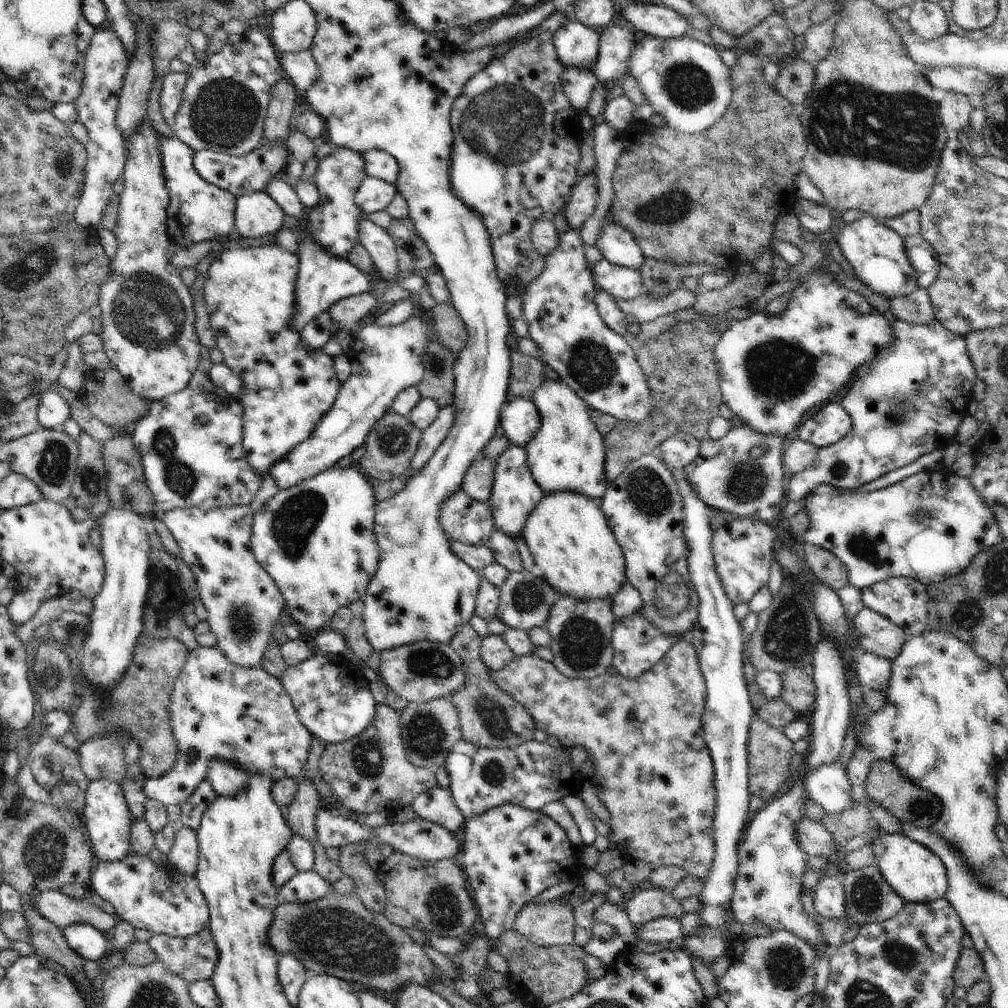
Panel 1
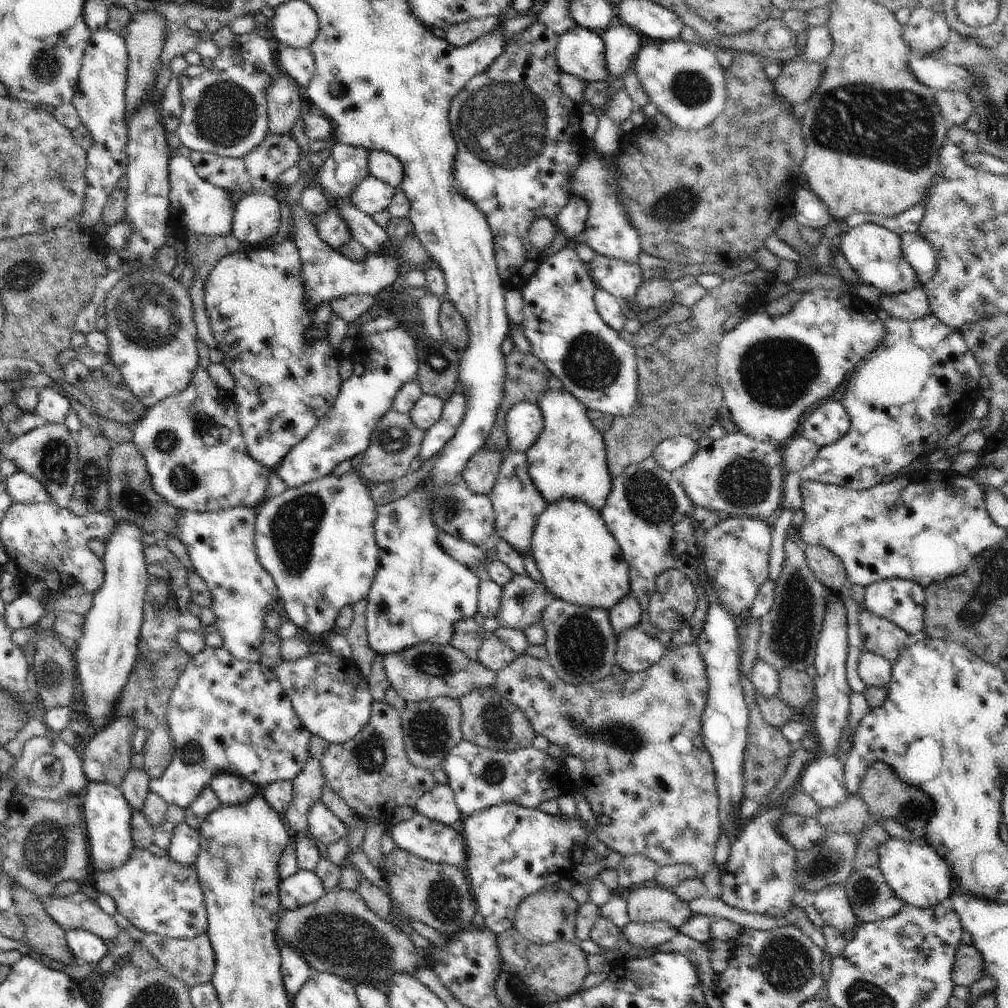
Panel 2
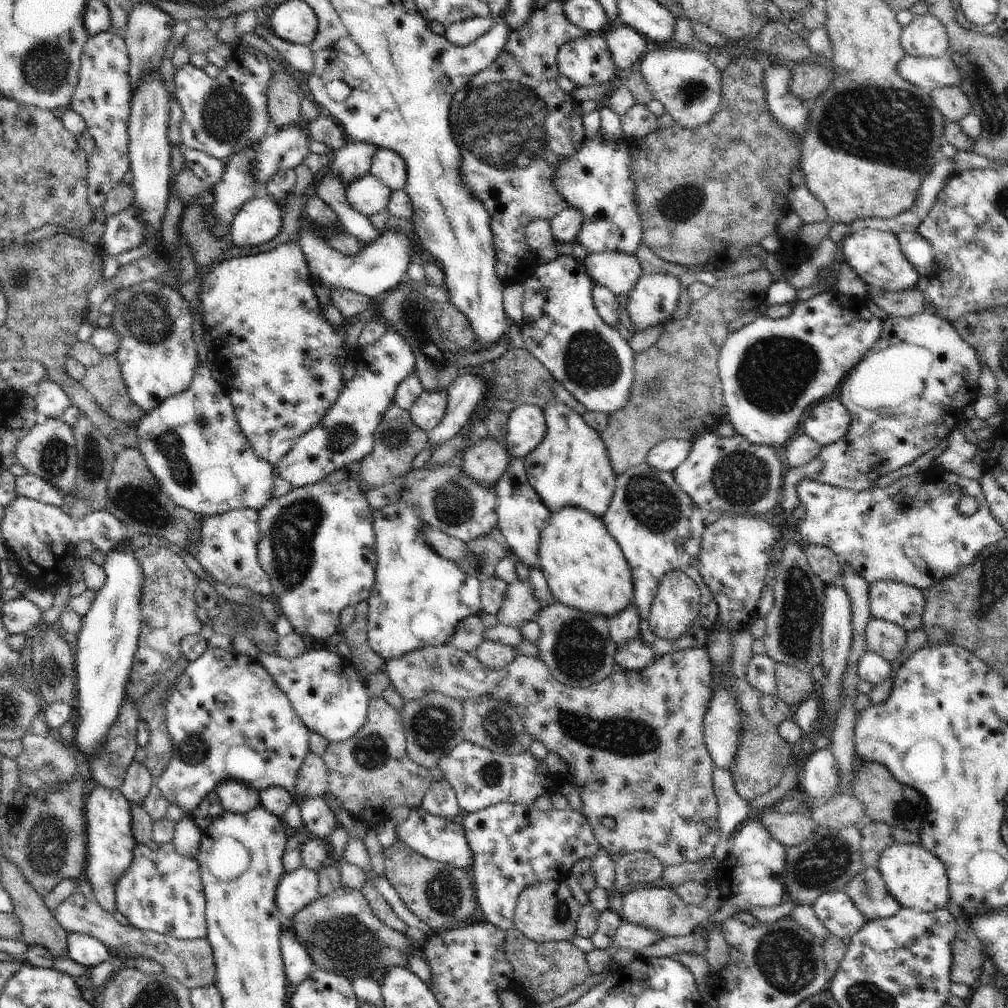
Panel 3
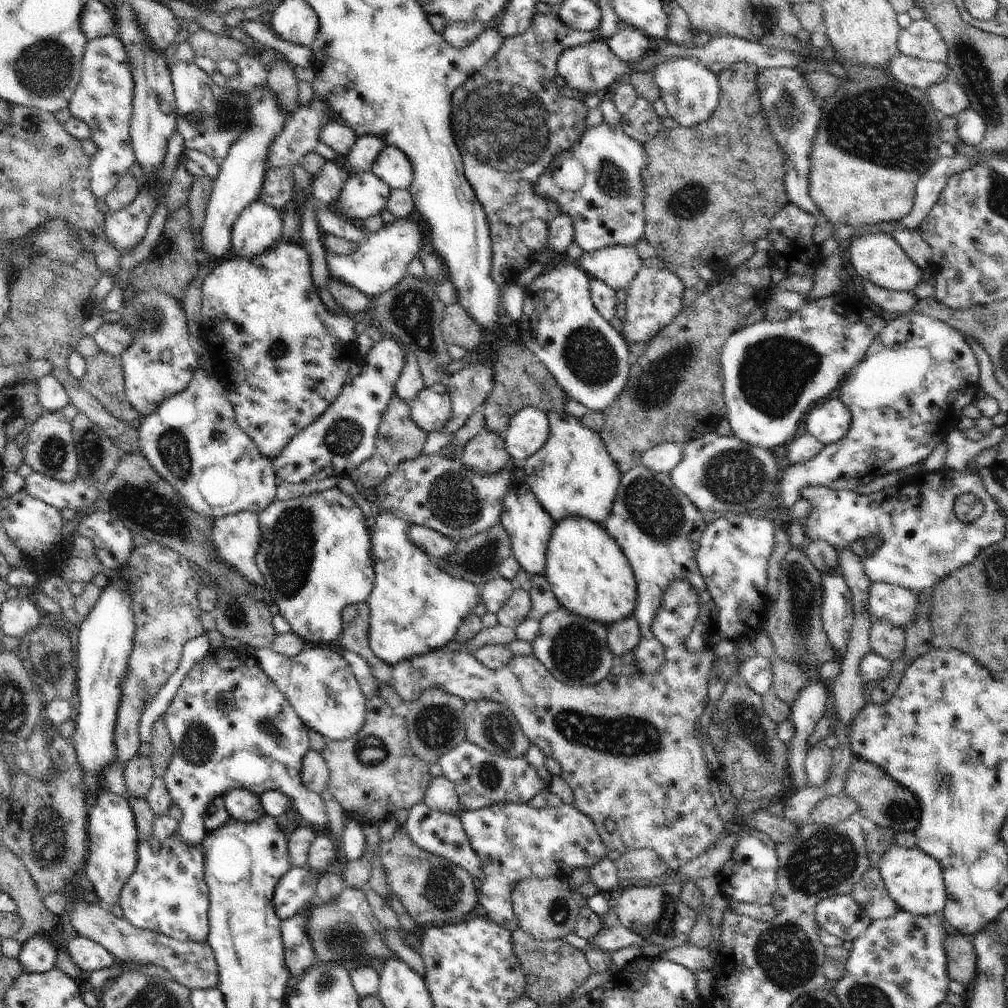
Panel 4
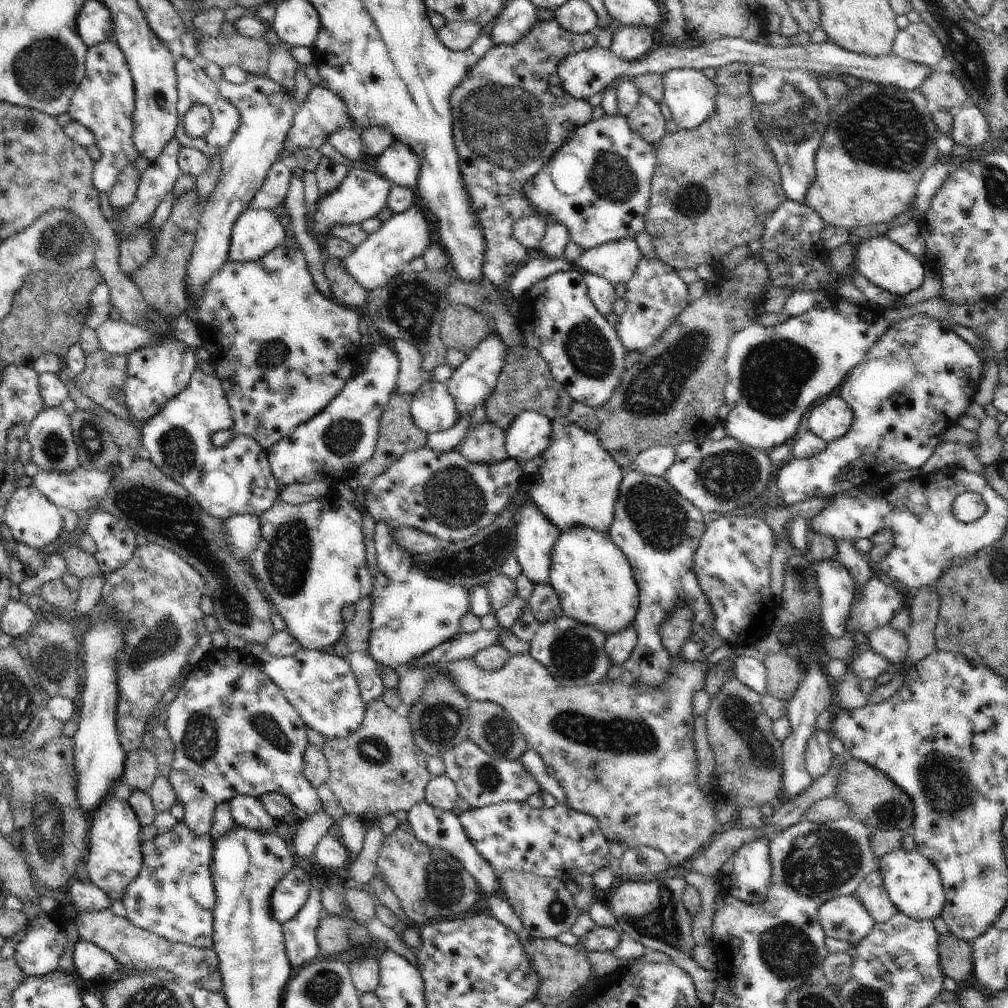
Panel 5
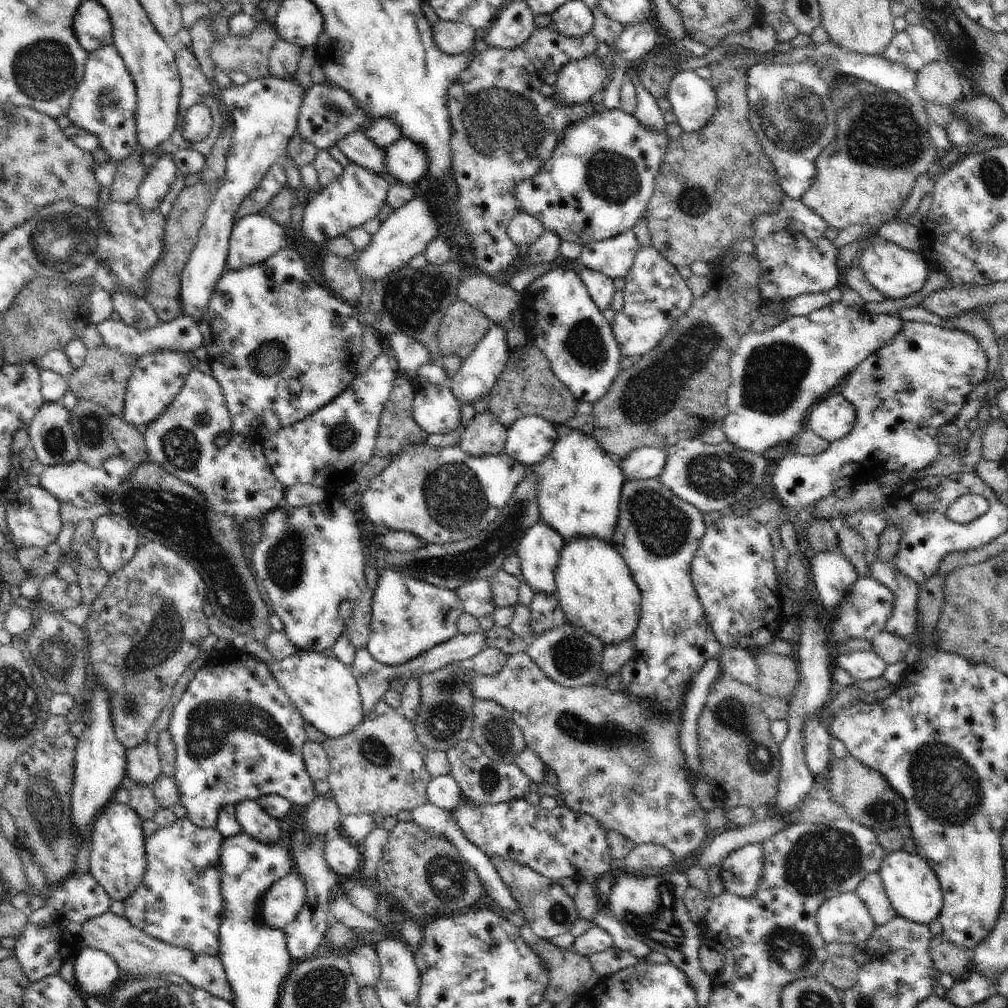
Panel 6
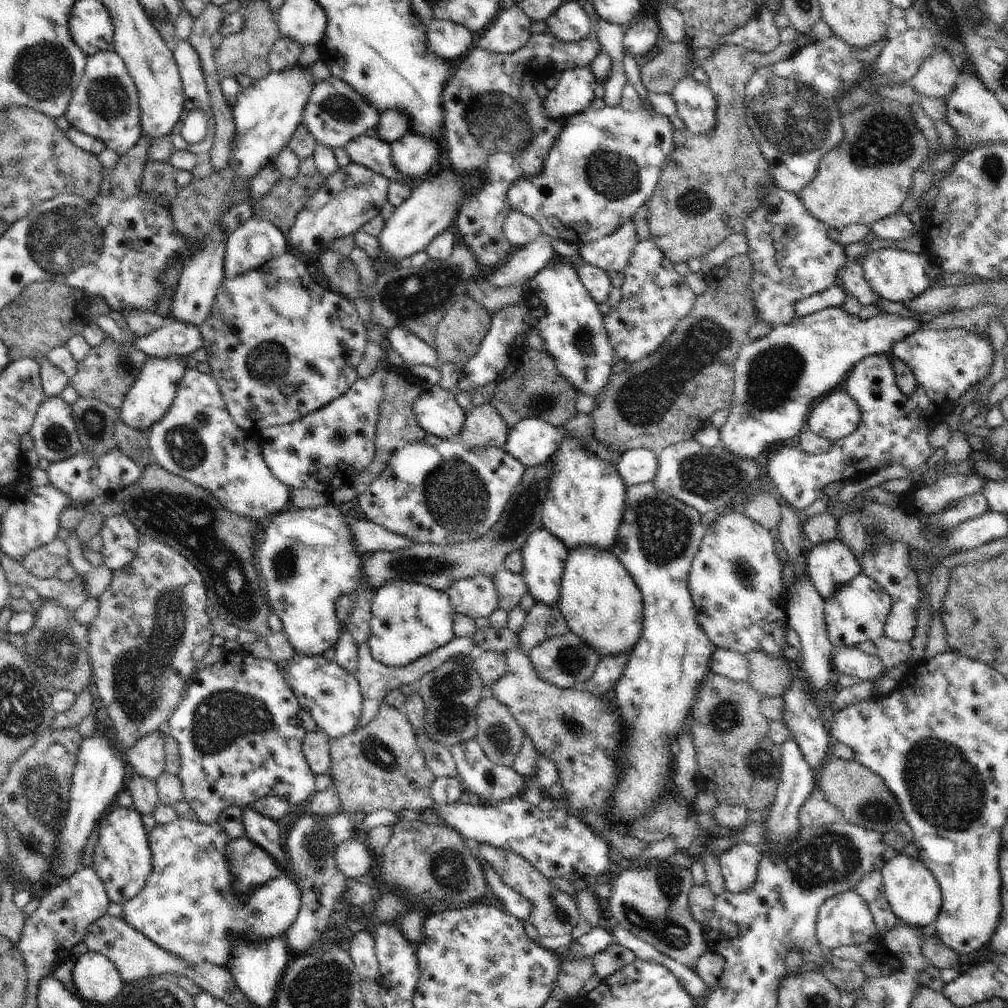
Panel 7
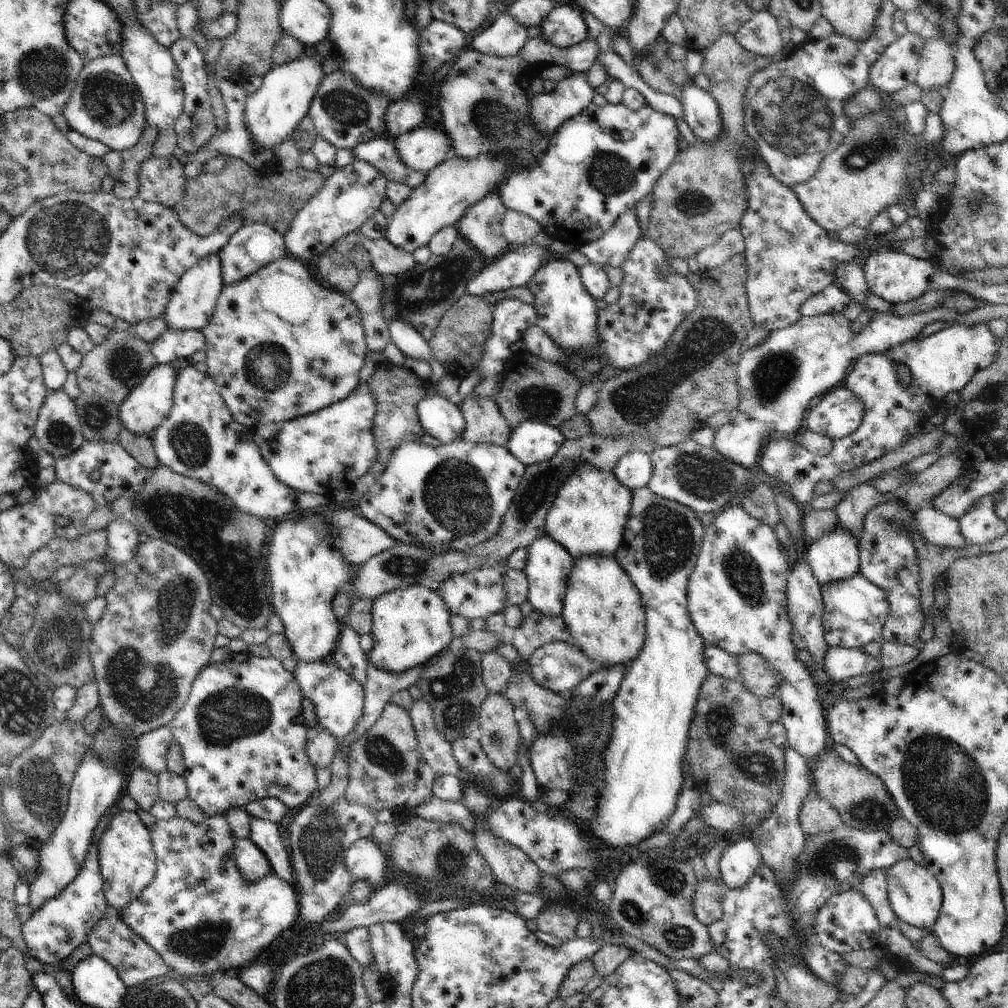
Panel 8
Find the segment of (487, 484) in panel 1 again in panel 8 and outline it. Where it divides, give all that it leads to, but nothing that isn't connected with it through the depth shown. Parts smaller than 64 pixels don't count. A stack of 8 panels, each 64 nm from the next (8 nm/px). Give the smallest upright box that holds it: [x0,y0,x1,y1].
[458,391,513,447]

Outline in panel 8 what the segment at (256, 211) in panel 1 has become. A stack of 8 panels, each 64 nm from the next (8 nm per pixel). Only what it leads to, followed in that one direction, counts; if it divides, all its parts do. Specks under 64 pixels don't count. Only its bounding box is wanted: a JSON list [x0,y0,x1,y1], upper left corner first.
[219,224,287,286]

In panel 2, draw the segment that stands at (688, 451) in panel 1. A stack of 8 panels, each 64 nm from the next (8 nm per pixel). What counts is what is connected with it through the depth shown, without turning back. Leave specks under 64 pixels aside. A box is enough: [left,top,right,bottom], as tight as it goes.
[652,435,698,472]

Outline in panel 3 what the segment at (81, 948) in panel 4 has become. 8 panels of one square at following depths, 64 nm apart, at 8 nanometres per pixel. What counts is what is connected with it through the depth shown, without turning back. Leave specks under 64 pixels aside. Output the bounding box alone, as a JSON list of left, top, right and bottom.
[67,933,112,970]

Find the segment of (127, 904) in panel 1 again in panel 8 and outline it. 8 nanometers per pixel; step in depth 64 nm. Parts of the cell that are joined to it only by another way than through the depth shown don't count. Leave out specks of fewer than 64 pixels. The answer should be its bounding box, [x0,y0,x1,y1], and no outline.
[120,814,299,979]

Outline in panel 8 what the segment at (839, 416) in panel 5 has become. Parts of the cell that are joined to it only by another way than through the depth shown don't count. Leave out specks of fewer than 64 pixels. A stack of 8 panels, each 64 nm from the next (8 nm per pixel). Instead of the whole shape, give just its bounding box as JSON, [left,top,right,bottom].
[804,384,864,441]

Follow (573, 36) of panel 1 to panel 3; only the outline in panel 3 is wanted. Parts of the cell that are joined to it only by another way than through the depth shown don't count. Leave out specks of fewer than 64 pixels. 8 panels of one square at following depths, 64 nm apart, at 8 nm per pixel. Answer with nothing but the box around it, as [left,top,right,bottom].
[557,33,620,87]

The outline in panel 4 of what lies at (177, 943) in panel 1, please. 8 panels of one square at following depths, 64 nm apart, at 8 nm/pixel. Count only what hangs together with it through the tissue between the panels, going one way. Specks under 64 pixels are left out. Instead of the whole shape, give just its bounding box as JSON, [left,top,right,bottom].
[70,895,219,989]

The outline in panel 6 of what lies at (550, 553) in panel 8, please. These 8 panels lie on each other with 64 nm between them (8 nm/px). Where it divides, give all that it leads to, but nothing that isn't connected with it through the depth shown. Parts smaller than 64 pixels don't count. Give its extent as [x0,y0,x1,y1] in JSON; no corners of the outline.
[515,520,564,596]

